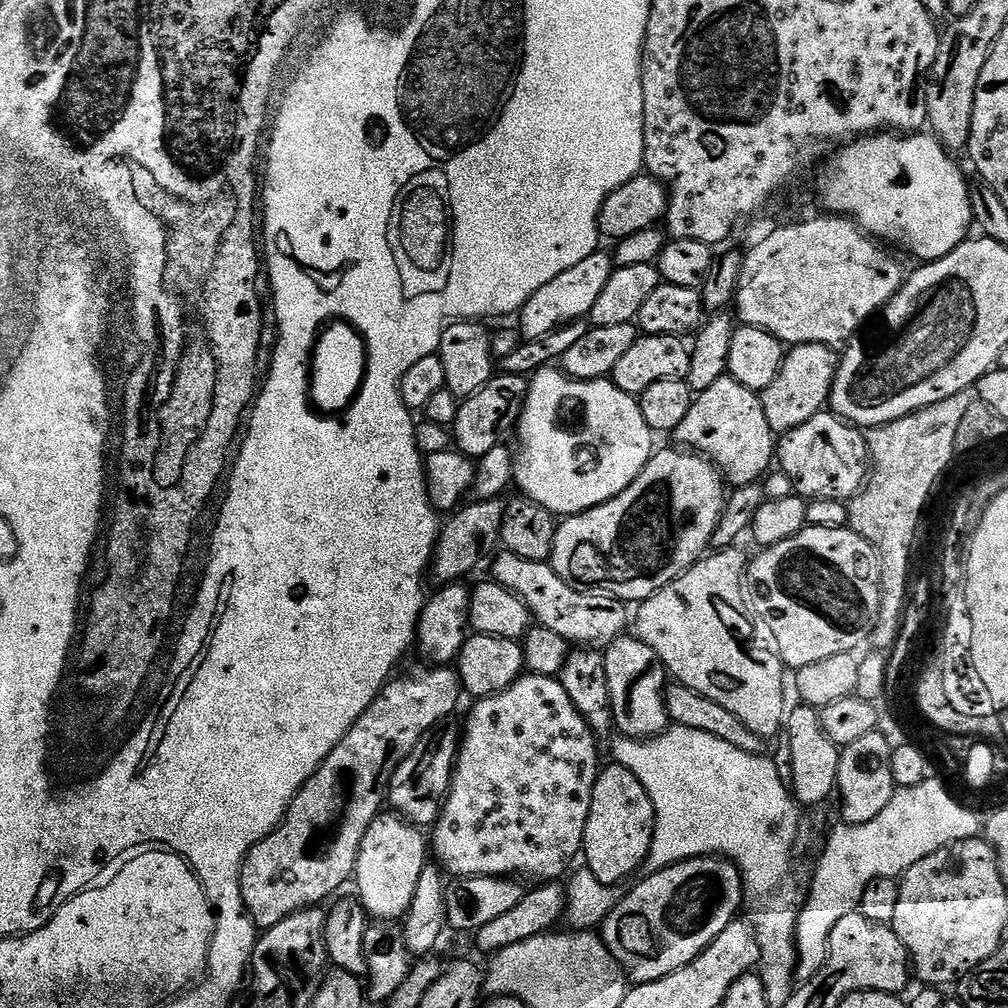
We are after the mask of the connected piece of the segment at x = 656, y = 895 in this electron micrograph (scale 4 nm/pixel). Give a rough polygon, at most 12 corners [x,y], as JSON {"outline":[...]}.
{"outline":[[718,856],[643,877],[602,939],[633,985],[702,954],[745,903]]}

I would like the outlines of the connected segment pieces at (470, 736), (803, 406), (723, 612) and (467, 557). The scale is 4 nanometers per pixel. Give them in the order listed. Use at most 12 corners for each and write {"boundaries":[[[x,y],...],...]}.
{"boundaries":[[[554,676],[462,724],[431,855],[559,881],[598,736]],[[827,344],[787,349],[759,393],[783,434],[825,411],[838,356]],[[705,555],[634,632],[673,681],[754,734],[786,724],[786,668],[740,641],[746,556]],[[503,499],[468,502],[443,521],[430,565],[460,582],[500,544]]]}

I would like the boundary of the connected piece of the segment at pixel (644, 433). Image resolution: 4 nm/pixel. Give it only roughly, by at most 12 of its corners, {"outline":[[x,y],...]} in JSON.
{"outline":[[531,377],[515,487],[557,518],[622,494],[654,433],[611,379]]}

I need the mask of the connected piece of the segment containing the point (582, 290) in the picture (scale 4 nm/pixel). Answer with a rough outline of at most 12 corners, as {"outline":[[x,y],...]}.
{"outline":[[598,250],[518,313],[524,340],[585,319],[614,270]]}

